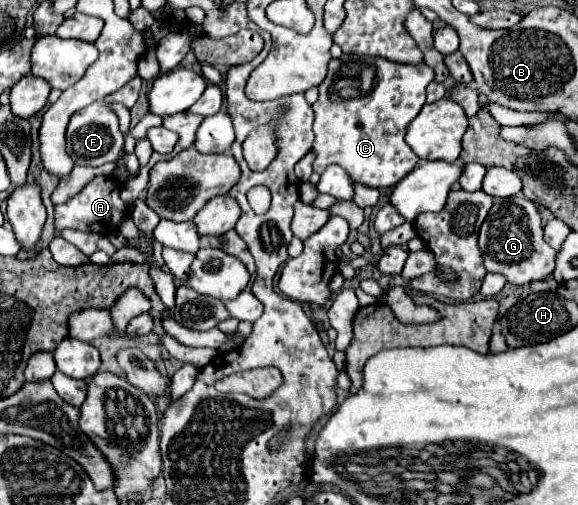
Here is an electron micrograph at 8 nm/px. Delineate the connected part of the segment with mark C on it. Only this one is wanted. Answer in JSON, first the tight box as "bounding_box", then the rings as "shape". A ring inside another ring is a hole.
{"bounding_box":[313,53,433,187],"shape":[[[347,53],[331,59],[327,77],[319,87],[319,99],[313,103],[313,171],[323,173],[329,165],[339,165],[353,181],[369,187],[397,185],[421,161],[405,143],[405,131],[419,115],[425,103],[425,87],[431,81],[433,69],[427,63],[405,65],[383,57]]]}

